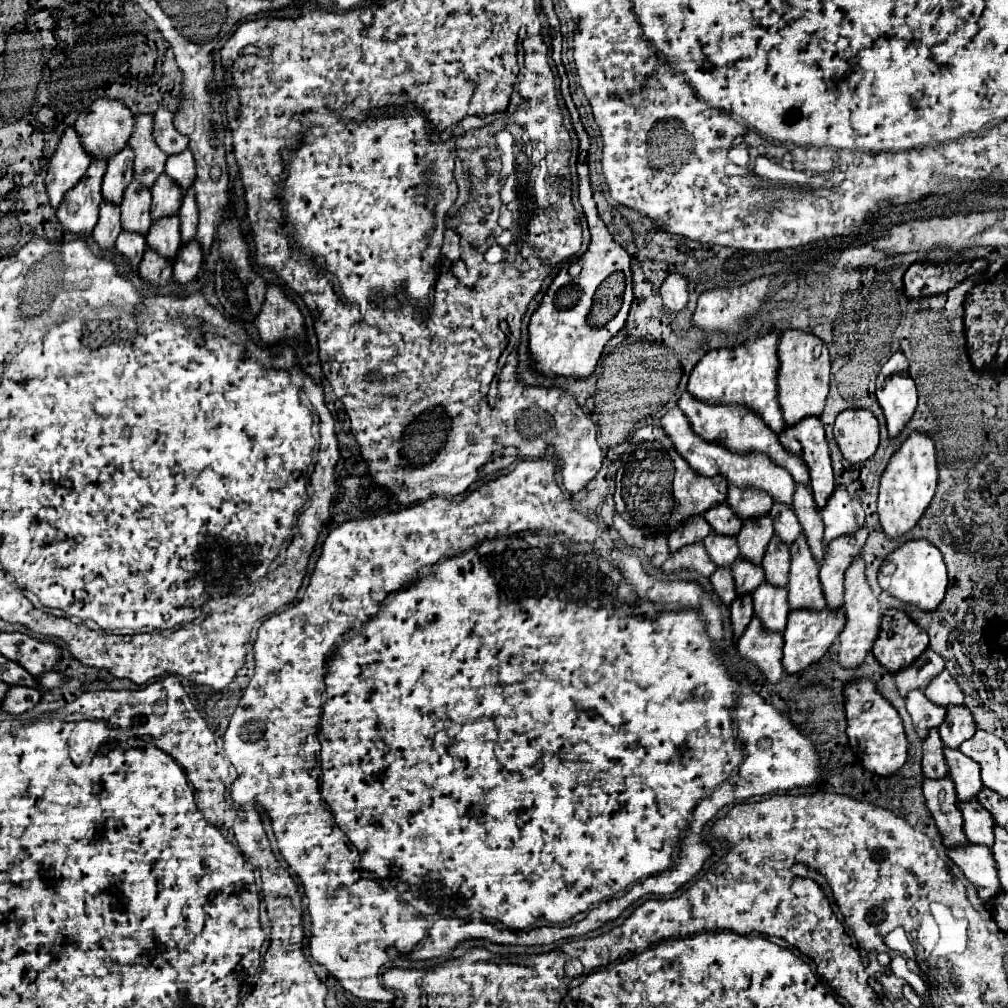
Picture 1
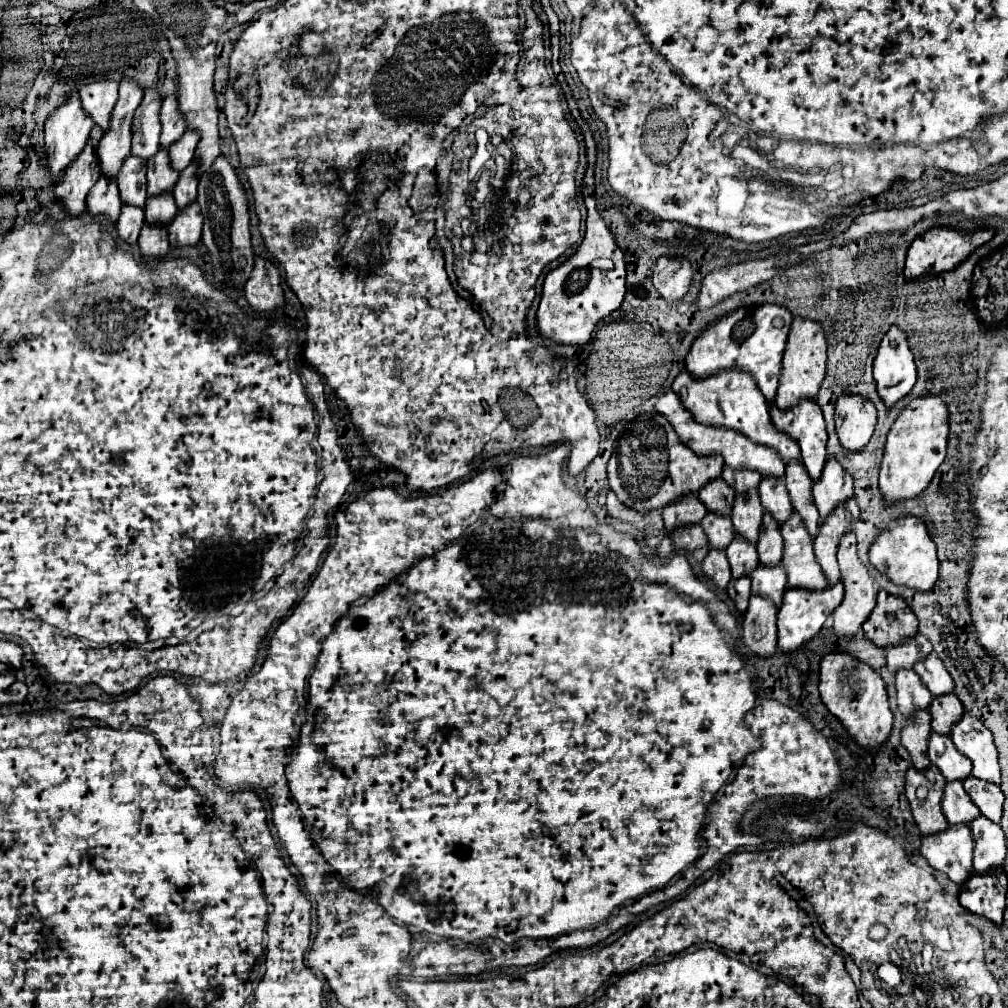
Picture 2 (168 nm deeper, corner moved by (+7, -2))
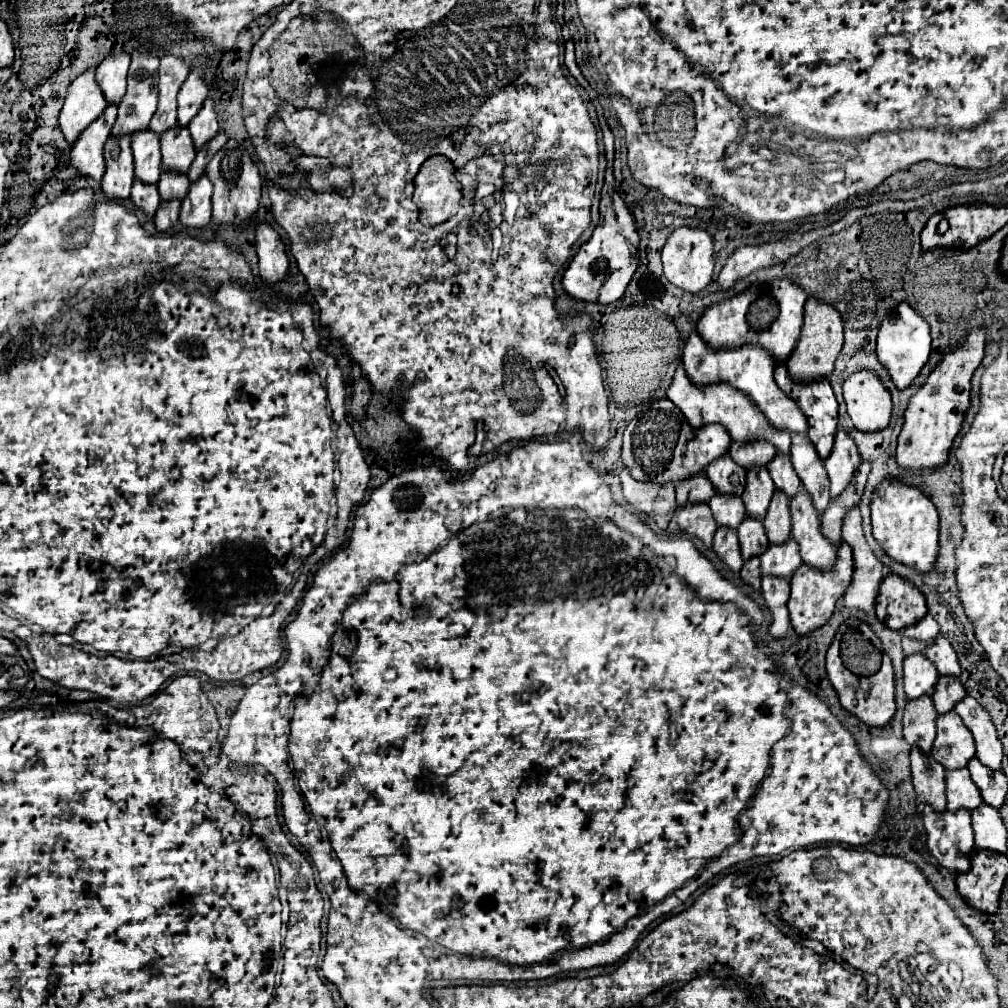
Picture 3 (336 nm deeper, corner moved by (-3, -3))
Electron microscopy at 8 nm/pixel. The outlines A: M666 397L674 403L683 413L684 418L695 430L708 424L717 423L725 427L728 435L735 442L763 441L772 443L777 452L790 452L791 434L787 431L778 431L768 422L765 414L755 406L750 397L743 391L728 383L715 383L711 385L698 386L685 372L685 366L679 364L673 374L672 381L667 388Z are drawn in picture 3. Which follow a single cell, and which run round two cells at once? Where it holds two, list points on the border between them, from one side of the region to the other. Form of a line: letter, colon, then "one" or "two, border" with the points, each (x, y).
A: one

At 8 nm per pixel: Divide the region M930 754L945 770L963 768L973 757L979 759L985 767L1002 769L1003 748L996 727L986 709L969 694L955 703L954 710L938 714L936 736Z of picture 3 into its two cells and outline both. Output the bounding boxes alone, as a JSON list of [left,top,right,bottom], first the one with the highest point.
[[954,694,1002,769],[931,710,976,770]]

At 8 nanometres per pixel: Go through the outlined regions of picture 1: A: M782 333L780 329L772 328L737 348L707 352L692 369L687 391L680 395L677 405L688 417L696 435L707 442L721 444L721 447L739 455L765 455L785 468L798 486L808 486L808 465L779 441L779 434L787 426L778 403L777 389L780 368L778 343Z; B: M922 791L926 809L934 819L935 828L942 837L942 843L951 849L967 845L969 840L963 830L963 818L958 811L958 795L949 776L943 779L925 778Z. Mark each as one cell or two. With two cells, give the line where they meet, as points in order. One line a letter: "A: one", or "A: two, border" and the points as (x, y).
A: two, border (686, 391), (692, 393), (702, 402), (746, 406), (756, 412), (778, 435)
B: one

